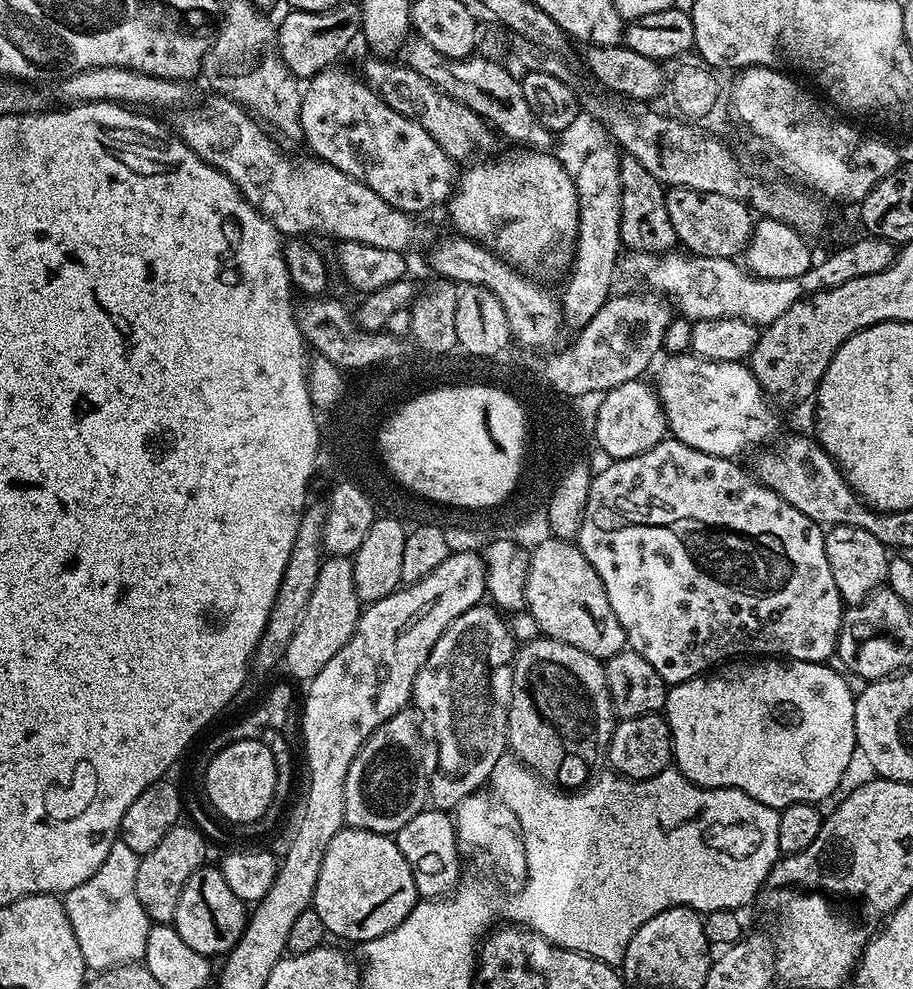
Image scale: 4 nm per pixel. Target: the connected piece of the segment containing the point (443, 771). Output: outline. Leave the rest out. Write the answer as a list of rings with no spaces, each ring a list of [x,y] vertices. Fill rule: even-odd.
[[[481,602],[446,626],[438,642],[434,642],[426,662],[418,670],[411,703],[427,735],[429,732],[436,743],[436,768],[434,764],[428,777],[431,807],[455,810],[464,798],[479,793],[491,781],[494,766],[498,766],[500,759],[506,755],[508,698],[512,694],[512,661],[517,651],[518,644],[505,617],[495,607]]]

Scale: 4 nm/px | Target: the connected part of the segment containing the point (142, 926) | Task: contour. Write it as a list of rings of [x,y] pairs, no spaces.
[[[118,838],[110,846],[106,862],[102,862],[102,866],[98,866],[98,870],[82,882],[82,886],[74,886],[74,890],[63,893],[64,909],[70,918],[70,926],[74,926],[74,938],[78,938],[78,950],[82,950],[85,969],[93,973],[105,972],[108,968],[123,964],[135,964],[144,959],[150,921],[146,910],[142,910],[142,902],[138,902],[138,890],[134,890],[140,858],[140,854],[130,850],[126,842]]]

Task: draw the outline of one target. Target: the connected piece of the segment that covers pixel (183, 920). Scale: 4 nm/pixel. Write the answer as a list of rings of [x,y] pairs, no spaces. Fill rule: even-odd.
[[[205,866],[190,874],[190,882],[186,882],[182,898],[178,898],[174,921],[178,934],[182,934],[182,942],[186,942],[190,950],[198,950],[198,954],[209,958],[223,957],[240,941],[245,923],[245,901],[240,900],[230,886],[226,886],[226,878],[222,878],[219,867]]]

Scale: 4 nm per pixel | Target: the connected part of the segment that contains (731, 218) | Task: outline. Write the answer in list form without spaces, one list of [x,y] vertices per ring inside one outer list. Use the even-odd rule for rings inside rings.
[[[669,187],[666,192],[666,210],[674,222],[677,241],[693,256],[710,258],[739,257],[752,237],[754,212],[742,201],[702,190]]]

